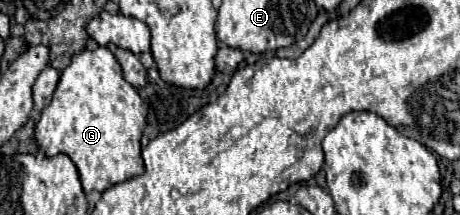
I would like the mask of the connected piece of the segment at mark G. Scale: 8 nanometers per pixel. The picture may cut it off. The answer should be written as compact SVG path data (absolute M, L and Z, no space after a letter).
M99 47L95 51L85 49L73 57L67 69L61 71L61 79L53 93L53 99L41 111L41 129L39 123L35 125L35 141L47 157L55 157L59 153L71 157L71 161L79 169L85 193L89 191L103 193L105 189L143 173L141 133L147 125L146 117L147 105L139 97L137 89L125 81L121 65L117 63L115 55L107 47Z

